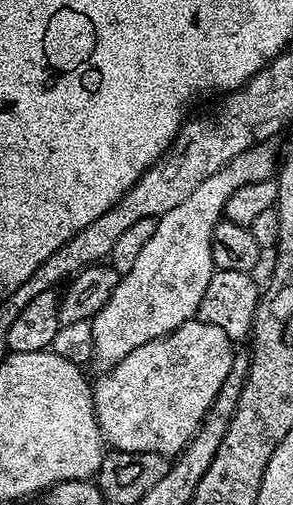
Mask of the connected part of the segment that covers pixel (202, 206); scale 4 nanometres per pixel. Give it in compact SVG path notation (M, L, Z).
M264 143L246 149L228 165L221 167L221 171L209 175L209 179L205 179L205 183L197 183L197 191L193 191L193 195L189 195L189 199L177 203L177 207L173 207L173 211L165 211L165 215L158 218L157 231L153 231L149 243L145 243L145 248L141 250L141 256L133 263L133 268L120 276L113 295L109 295L109 303L105 303L105 307L101 307L98 315L90 320L96 362L100 361L103 367L113 366L121 359L125 359L125 355L129 355L129 351L158 337L164 337L167 333L172 333L177 327L181 327L198 314L201 299L205 295L205 287L209 287L209 279L217 271L213 263L211 240L217 223L224 220L225 203L229 203L229 195L233 195L233 191L237 191L237 187L245 187L249 183L258 181L272 180L277 169L277 153L274 153L270 149L271 147L270 144Z

